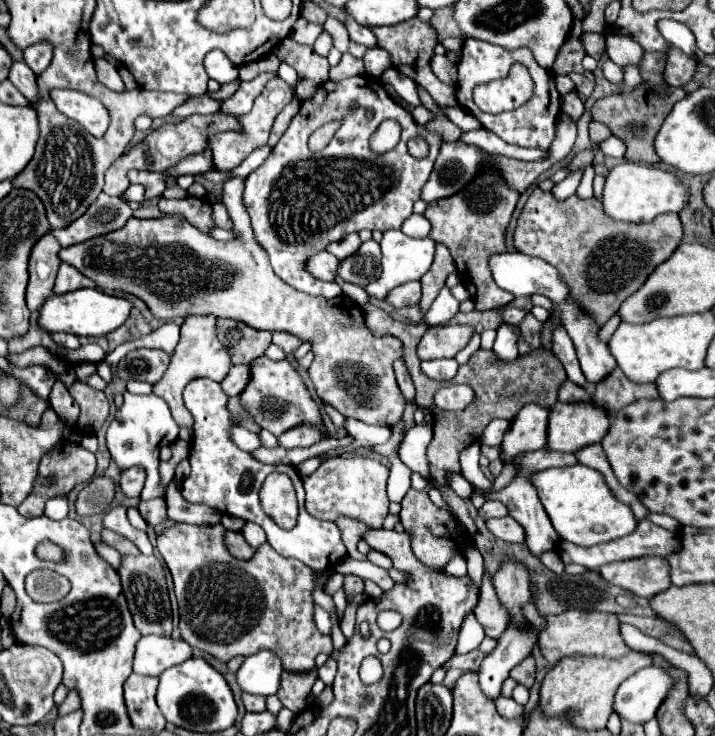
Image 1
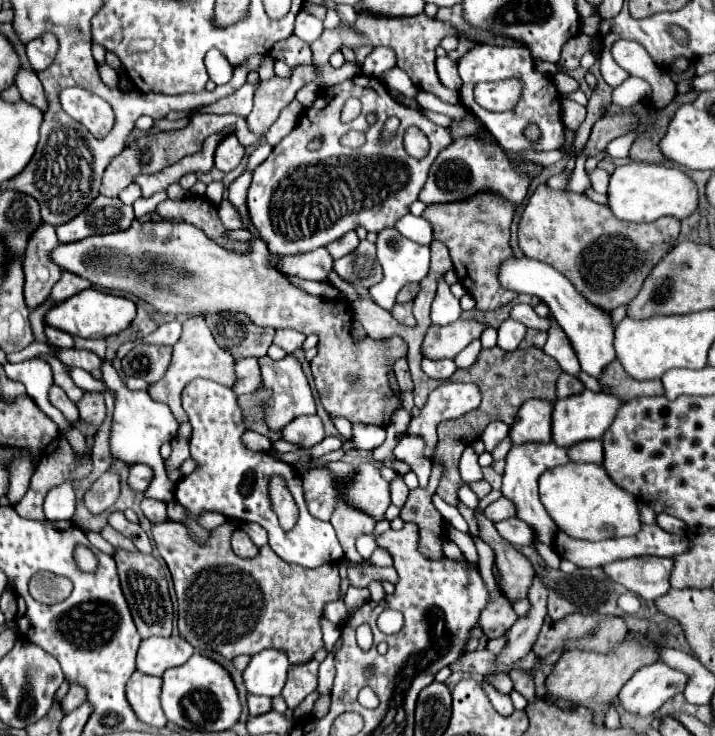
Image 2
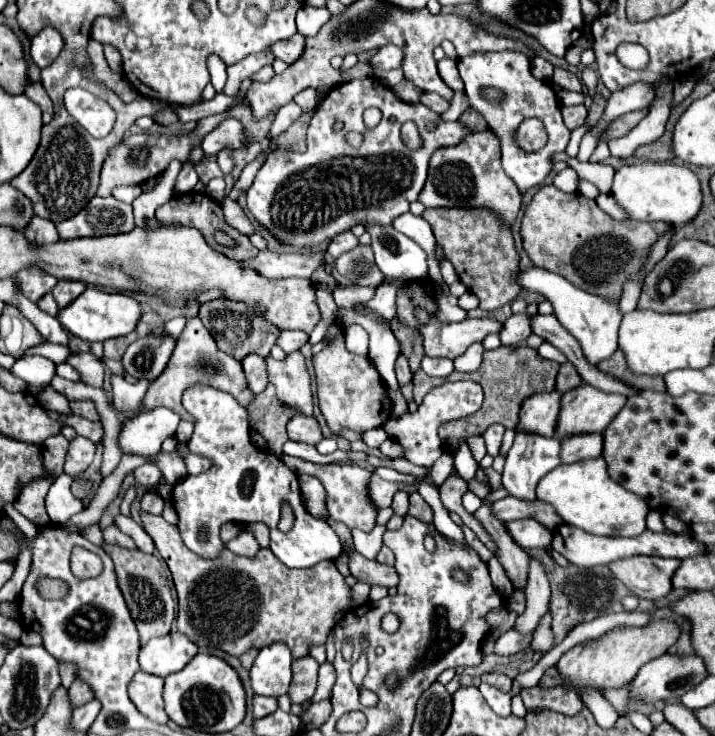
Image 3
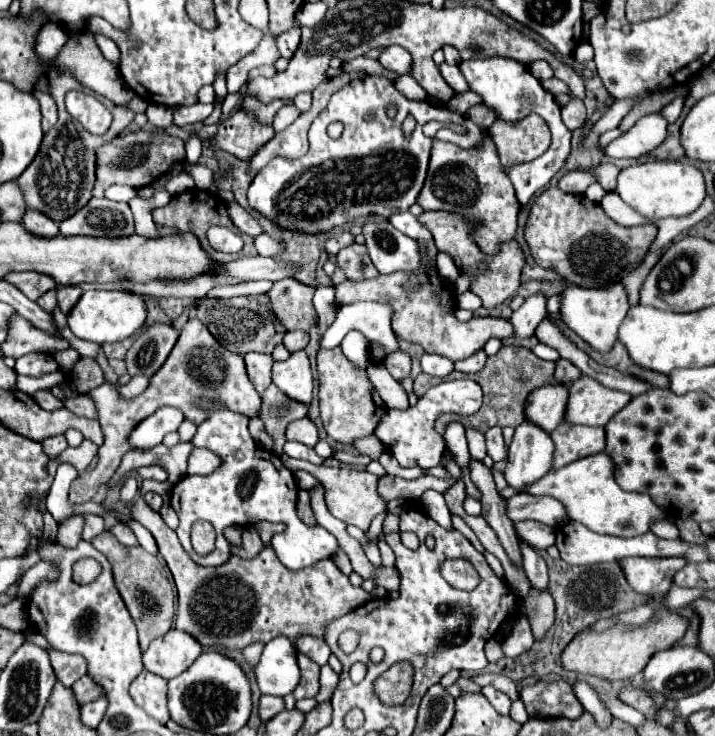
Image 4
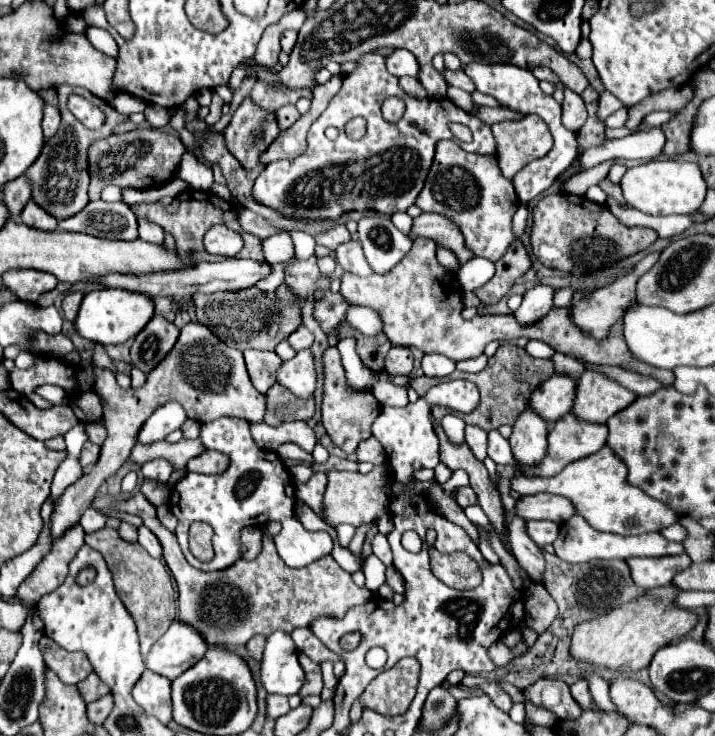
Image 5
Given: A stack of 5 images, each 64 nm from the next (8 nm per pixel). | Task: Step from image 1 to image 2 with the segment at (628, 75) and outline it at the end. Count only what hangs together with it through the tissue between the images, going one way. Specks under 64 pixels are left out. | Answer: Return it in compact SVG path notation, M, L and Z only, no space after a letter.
M628 76L618 88L614 88L612 102L620 106L628 106L628 104L636 104L636 100L640 100L642 96L650 96L650 84L642 78Z

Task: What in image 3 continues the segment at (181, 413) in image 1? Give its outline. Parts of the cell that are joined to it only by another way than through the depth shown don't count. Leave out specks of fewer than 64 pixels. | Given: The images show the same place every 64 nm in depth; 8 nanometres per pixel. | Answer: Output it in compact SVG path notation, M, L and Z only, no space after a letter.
M190 318L186 322L184 332L180 334L180 338L176 340L176 348L172 354L172 360L168 362L168 368L164 370L164 376L156 378L144 398L144 406L146 408L156 408L156 406L170 406L170 410L174 410L176 414L180 414L182 420L192 420L192 416L186 414L186 410L182 408L182 392L184 388L188 388L192 382L206 382L212 384L216 388L228 390L230 394L234 394L242 406L250 404L250 400L254 398L252 392L248 392L246 384L244 384L244 374L240 368L240 362L234 356L228 356L226 352L222 352L214 338L210 336L210 332L204 328L204 324L200 322L200 318Z

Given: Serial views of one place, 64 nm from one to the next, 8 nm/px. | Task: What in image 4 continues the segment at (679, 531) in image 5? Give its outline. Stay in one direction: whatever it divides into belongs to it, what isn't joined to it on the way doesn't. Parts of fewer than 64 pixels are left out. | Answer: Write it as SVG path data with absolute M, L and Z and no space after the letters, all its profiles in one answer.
M654 520L650 526L652 526L650 530L660 538L678 538L676 524L670 524L668 520Z

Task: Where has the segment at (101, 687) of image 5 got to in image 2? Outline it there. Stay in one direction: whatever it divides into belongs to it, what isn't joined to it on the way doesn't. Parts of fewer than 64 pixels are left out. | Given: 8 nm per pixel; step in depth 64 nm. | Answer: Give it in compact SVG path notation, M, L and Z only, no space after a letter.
M70 686L70 690L68 690L68 694L64 696L64 700L62 700L62 710L68 714L68 712L72 712L74 708L78 708L78 706L82 706L86 702L86 692L84 692L84 688L80 688L80 686Z

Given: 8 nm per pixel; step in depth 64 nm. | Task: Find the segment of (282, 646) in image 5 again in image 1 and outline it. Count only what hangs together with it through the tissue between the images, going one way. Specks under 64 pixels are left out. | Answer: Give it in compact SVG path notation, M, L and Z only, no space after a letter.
M258 652L242 662L236 672L236 682L248 694L270 696L280 686L280 674L280 658L274 652Z

